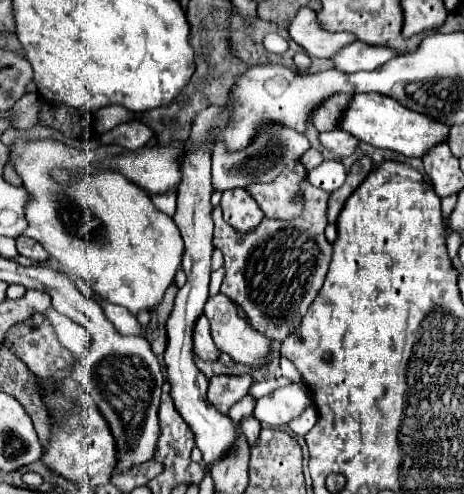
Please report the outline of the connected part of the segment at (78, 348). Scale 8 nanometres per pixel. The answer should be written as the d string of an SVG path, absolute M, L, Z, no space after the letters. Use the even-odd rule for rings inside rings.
M53 306L45 310L45 316L51 318L53 330L55 330L61 346L67 346L67 350L73 350L75 356L81 356L87 350L89 336L87 336L87 330L83 326L79 326L73 320L69 320L67 316L59 314Z

